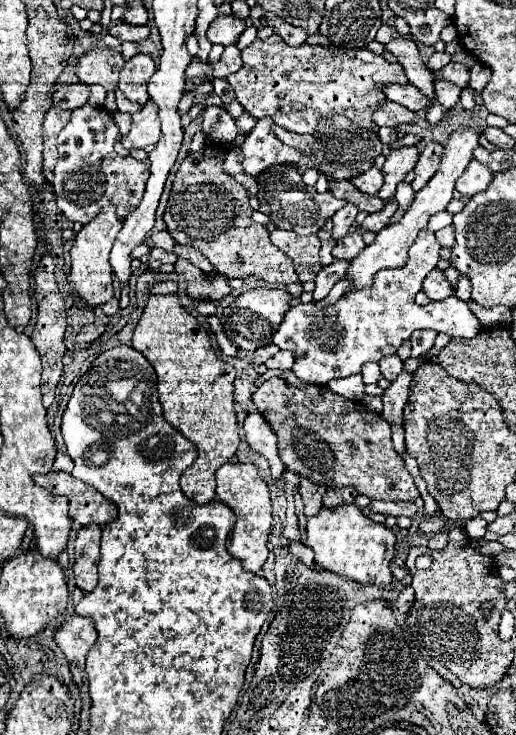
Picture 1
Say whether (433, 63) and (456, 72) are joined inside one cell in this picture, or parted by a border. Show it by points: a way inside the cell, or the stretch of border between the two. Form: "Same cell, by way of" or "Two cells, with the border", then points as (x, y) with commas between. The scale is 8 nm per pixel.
Two cells, with the border (433, 72), (440, 71), (440, 69), (443, 69), (444, 67), (446, 67), (446, 65), (448, 65), (448, 63), (452, 62)

